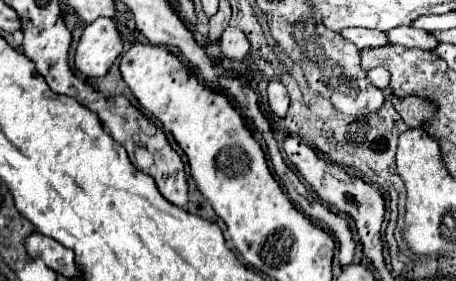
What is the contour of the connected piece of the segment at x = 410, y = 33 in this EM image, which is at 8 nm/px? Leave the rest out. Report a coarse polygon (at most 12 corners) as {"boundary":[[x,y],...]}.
{"boundary":[[409,26],[387,32],[391,44],[435,50],[437,38]]}

